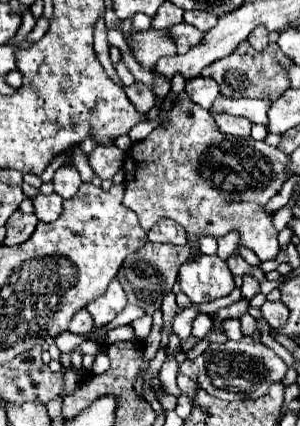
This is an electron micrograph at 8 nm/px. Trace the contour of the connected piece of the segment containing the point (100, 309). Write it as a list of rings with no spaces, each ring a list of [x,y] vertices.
[[[114,279],[114,281],[108,285],[106,293],[100,295],[98,299],[90,301],[90,303],[86,305],[86,309],[88,309],[90,315],[94,317],[96,325],[106,325],[106,323],[110,323],[110,321],[126,307],[126,303],[128,303],[128,301],[126,301],[126,293],[124,293],[120,281]]]

